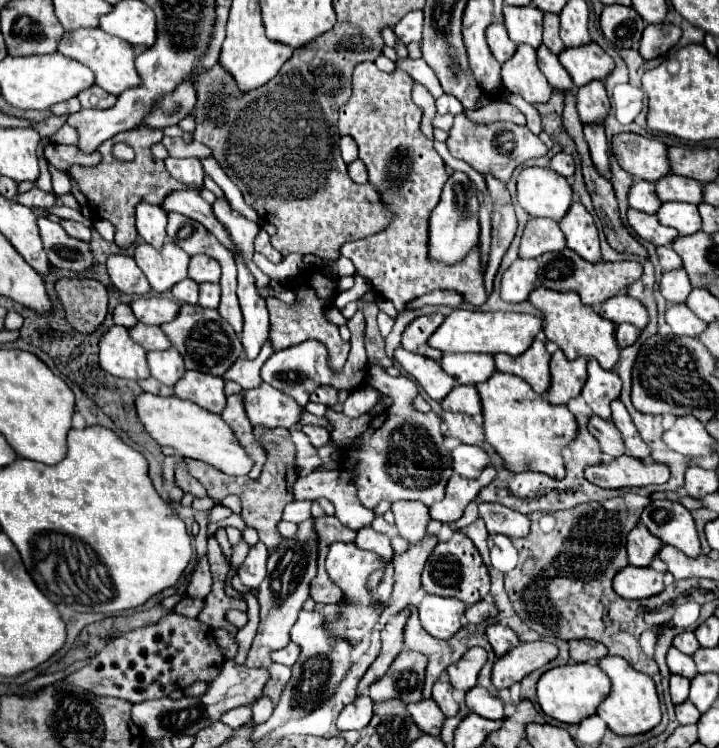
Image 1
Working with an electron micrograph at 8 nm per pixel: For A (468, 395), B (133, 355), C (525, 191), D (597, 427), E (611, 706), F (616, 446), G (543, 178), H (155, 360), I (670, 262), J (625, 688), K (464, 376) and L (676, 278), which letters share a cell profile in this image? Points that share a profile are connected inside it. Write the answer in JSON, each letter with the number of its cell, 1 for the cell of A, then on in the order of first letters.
{"A":1,"B":2,"C":3,"D":4,"E":5,"F":4,"G":3,"H":6,"I":7,"J":5,"K":8,"L":9}

